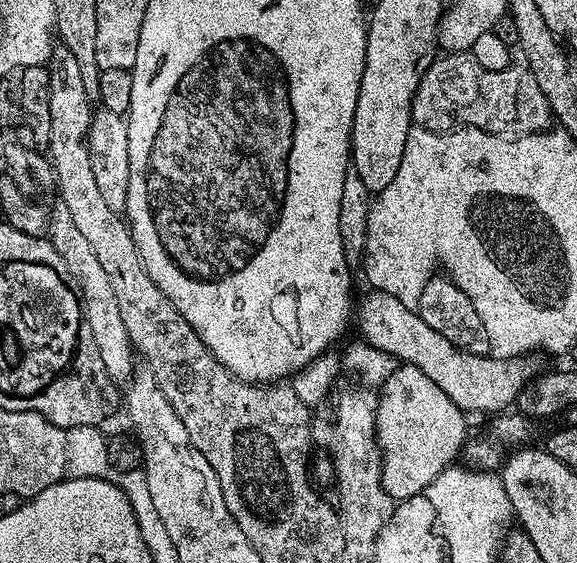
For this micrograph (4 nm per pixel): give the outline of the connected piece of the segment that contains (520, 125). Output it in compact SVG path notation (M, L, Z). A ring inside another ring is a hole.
M449 52L433 60L412 99L412 123L431 132L481 128L496 136L533 136L549 127L550 109L538 78L526 66L486 70L468 52Z

